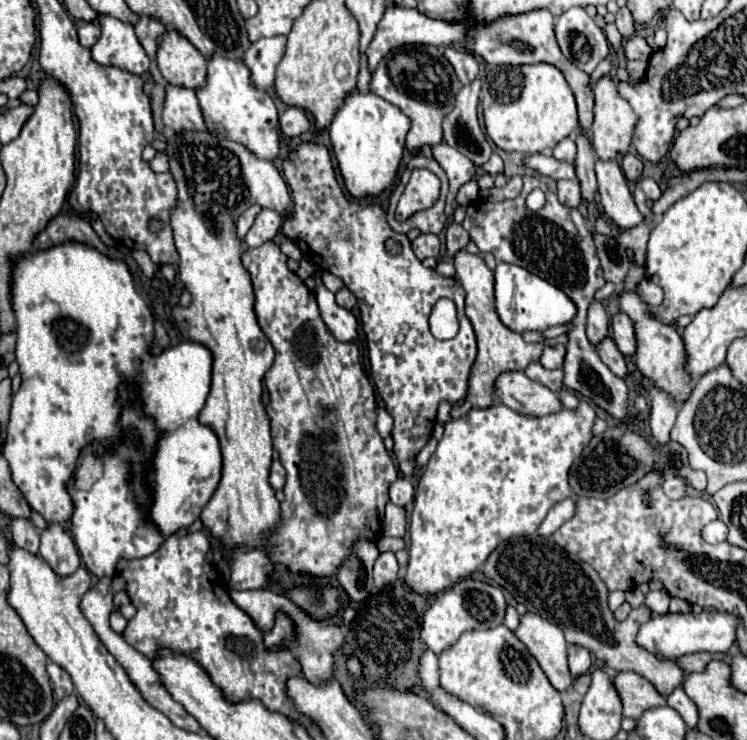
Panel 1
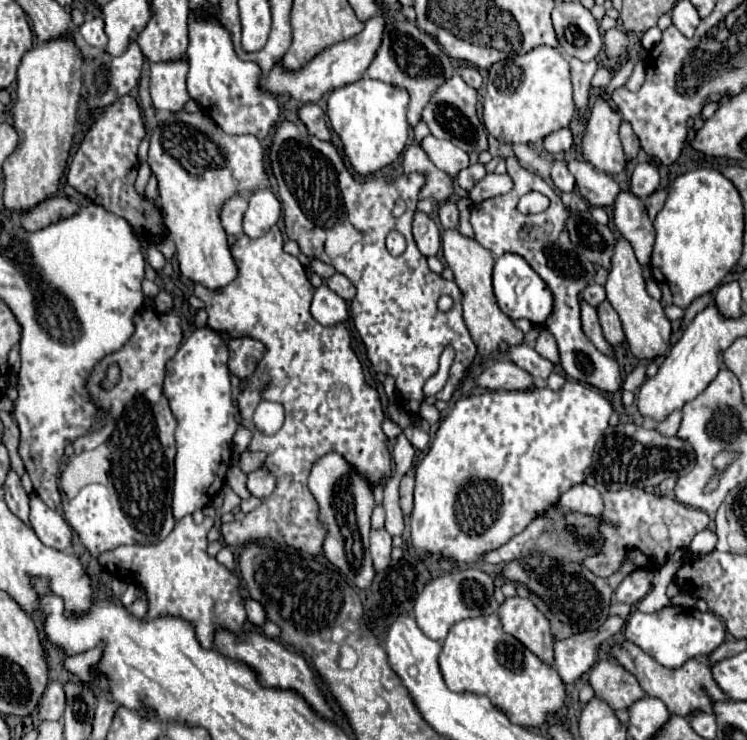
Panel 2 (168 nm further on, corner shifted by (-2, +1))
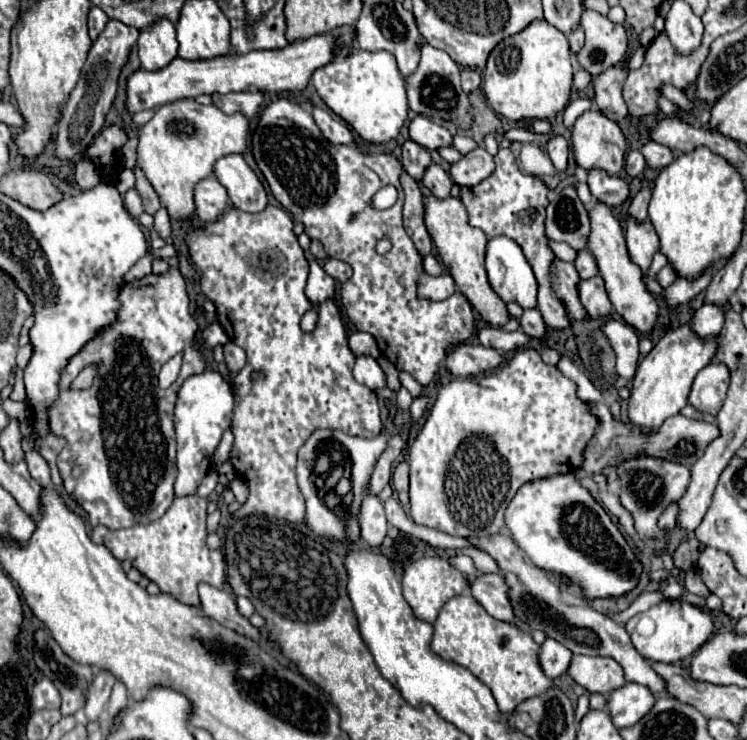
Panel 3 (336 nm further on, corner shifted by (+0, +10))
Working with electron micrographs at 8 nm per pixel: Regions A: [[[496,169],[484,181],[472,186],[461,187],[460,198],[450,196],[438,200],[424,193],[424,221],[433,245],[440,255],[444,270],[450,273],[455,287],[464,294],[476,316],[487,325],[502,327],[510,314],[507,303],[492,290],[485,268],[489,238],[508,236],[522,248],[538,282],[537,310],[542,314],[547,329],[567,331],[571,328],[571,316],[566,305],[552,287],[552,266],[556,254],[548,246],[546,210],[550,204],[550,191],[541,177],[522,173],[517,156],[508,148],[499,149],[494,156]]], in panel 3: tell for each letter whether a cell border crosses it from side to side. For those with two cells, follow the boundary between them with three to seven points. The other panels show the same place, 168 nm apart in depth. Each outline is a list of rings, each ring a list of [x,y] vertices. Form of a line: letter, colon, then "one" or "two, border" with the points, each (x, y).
A: two, border (459, 198), (466, 210), (467, 221), (488, 238)

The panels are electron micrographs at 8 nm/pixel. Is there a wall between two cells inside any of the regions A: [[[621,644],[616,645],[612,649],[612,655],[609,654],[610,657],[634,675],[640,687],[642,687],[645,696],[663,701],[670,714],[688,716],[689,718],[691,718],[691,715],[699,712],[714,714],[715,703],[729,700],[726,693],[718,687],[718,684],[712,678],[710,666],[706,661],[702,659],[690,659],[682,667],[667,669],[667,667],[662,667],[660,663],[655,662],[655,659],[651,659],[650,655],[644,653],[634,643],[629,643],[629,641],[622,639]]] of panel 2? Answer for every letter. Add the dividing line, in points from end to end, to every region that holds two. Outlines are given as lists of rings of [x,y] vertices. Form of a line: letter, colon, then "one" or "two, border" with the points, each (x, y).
A: one

